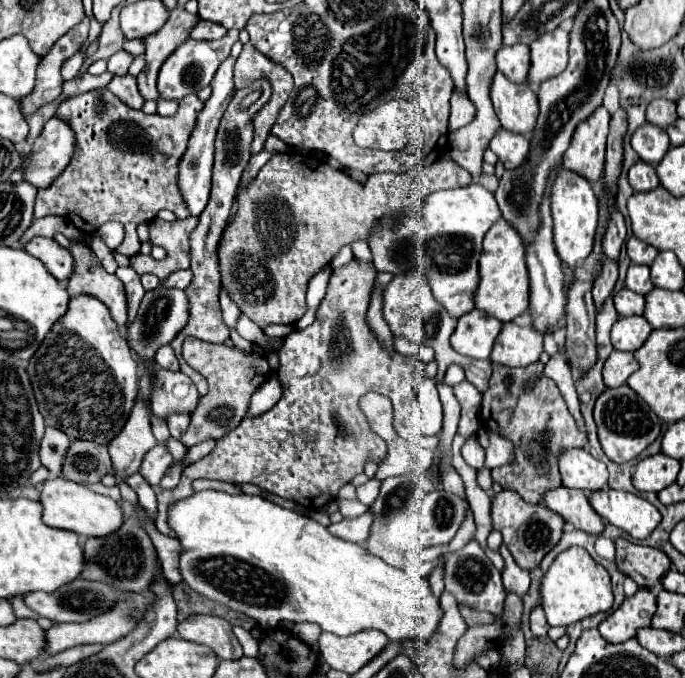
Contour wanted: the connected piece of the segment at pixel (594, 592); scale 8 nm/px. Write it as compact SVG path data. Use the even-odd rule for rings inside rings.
M570 547L568 551L560 553L554 559L550 569L542 577L540 601L542 601L546 619L552 627L568 627L590 615L612 609L614 595L612 595L610 575L602 565L598 565L590 557L590 553L584 547Z

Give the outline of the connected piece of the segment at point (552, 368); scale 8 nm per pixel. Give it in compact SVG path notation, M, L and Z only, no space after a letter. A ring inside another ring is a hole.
M562 349L558 351L556 357L552 357L552 359L546 363L542 375L550 377L550 379L558 385L558 389L562 391L562 397L566 399L566 405L568 405L572 417L576 419L578 427L584 429L584 419L582 419L582 415L580 415L580 401L578 401L578 393L576 393L576 387L574 387L572 369L568 367L568 361L566 361Z

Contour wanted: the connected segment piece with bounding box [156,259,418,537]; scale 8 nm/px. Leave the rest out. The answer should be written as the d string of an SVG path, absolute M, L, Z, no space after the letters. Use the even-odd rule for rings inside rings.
M352 261L348 267L342 267L332 273L330 285L326 291L326 297L318 309L316 321L302 329L294 331L284 339L284 343L278 349L280 355L280 369L278 379L284 387L282 399L266 413L258 417L244 419L240 427L224 435L216 441L216 449L206 455L204 459L188 465L182 473L182 479L178 487L170 491L158 493L158 515L156 515L156 529L166 537L176 537L176 533L168 527L168 509L172 503L186 499L194 493L192 481L194 479L218 479L232 485L252 483L256 487L266 489L268 493L280 495L284 499L296 501L308 509L320 509L328 501L332 501L338 493L338 489L352 481L354 475L364 471L366 461L374 459L376 463L382 463L384 459L384 447L376 447L376 435L370 431L368 421L364 413L360 411L360 397L368 391L376 391L382 395L390 395L390 399L396 405L396 413L400 417L398 433L408 439L408 403L416 401L416 383L414 383L414 371L418 367L418 361L414 357L404 357L400 353L384 351L380 347L380 341L376 335L372 335L370 327L366 325L366 311L370 303L370 293L374 285L376 269L372 265L366 265L362 261Z

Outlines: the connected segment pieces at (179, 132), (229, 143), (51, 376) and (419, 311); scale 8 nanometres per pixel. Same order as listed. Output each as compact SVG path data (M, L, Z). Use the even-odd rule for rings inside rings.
M96 89L66 99L56 117L70 125L76 149L70 165L54 181L52 187L40 189L34 205L34 217L60 215L82 233L94 233L106 221L124 225L124 241L118 253L132 257L140 251L136 227L150 223L160 209L170 209L178 219L188 217L188 207L180 195L176 175L180 155L184 155L198 111L204 101L195 93L180 101L174 117L146 115L130 109L108 89Z
M256 79L252 83L254 89L262 89L262 97L246 111L238 111L238 101L240 97L244 95L242 91L236 91L234 99L230 101L222 121L220 121L220 127L218 127L218 135L216 135L216 151L214 151L214 175L212 175L212 195L210 195L210 201L206 205L206 209L202 211L200 215L200 223L198 227L192 231L190 235L190 257L192 257L192 273L194 273L194 279L192 279L192 285L186 289L186 295L190 299L190 321L188 325L180 331L180 335L172 341L172 349L180 361L180 371L186 373L200 395L206 395L208 393L208 385L206 385L206 379L194 371L184 359L182 359L182 343L186 337L196 337L196 339L202 339L202 341L208 341L208 343L224 343L228 337L230 337L230 329L226 327L226 323L222 321L222 315L220 315L220 303L218 303L218 291L220 291L220 269L218 269L218 241L222 237L222 231L226 227L226 219L228 219L228 213L230 213L230 207L232 207L232 199L236 195L236 189L238 189L238 181L240 181L240 175L244 171L244 167L248 165L248 159L252 155L252 135L254 135L254 125L252 125L252 119L254 119L254 111L258 111L260 107L264 107L264 103L268 103L268 97L272 95L272 85L268 83L268 79Z
M90 295L70 299L66 315L30 359L28 375L48 427L100 445L108 445L122 431L138 397L138 361L112 323L108 307Z
M408 271L404 275L396 275L384 291L384 317L392 329L394 335L402 335L412 343L428 343L434 349L435 358L438 359L438 371L435 376L436 386L444 378L446 369L450 363L458 363L466 371L466 379L480 391L484 393L488 389L488 381L492 375L492 363L490 361L474 361L464 355L458 355L450 347L450 335L456 329L456 319L436 303L432 289L428 287L428 279L424 279L424 271Z

